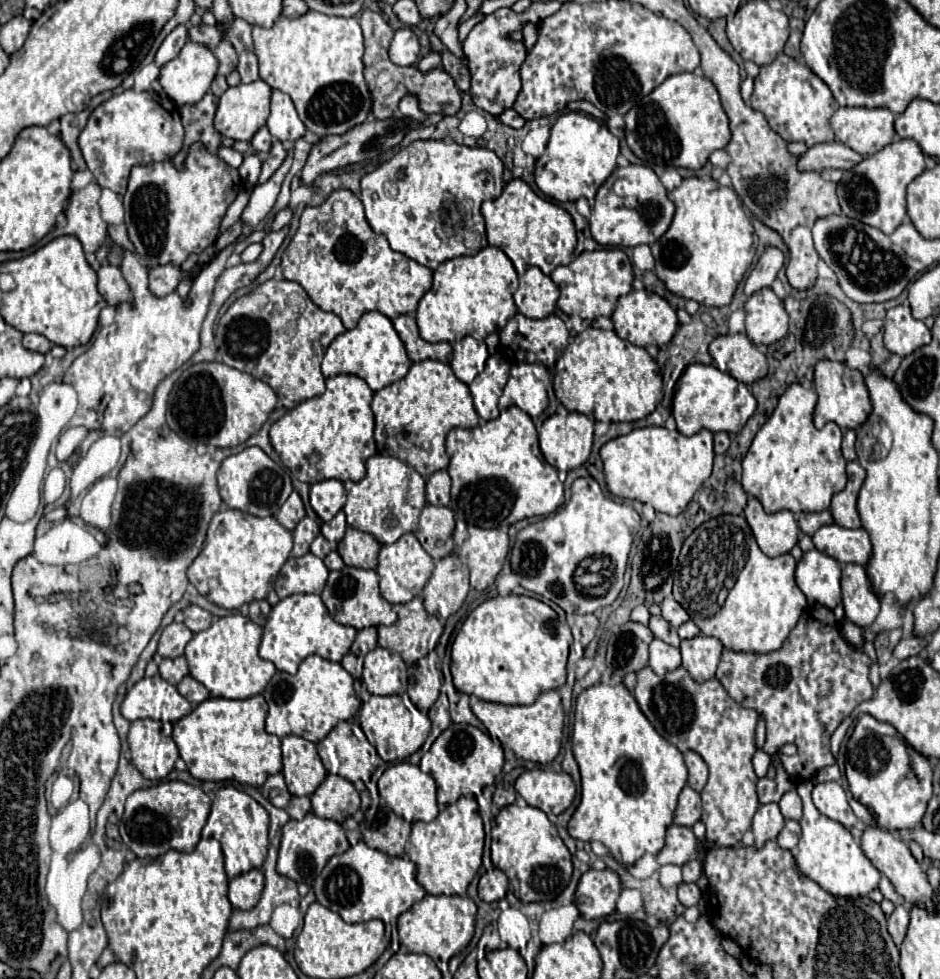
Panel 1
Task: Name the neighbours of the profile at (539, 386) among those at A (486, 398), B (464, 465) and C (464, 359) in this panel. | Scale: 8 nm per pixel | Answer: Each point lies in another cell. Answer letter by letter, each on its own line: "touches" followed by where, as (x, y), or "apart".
A: touches (504, 386)
B: touches (521, 410)
C: apart

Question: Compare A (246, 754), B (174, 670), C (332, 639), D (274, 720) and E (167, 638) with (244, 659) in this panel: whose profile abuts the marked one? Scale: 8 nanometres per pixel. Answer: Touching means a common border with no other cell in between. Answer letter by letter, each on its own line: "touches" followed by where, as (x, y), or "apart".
A: touches (236, 699)
B: touches (187, 664)
C: touches (259, 653)
D: touches (269, 681)
E: touches (187, 644)

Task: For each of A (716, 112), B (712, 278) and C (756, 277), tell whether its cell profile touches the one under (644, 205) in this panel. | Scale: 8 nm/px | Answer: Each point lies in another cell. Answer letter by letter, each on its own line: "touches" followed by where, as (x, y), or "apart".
A: touches (649, 165)
B: touches (671, 221)
C: apart

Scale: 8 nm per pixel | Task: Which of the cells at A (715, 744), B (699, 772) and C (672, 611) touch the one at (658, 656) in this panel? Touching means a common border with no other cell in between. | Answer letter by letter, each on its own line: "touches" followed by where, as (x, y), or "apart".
A: touches (662, 674)
B: apart
C: apart

